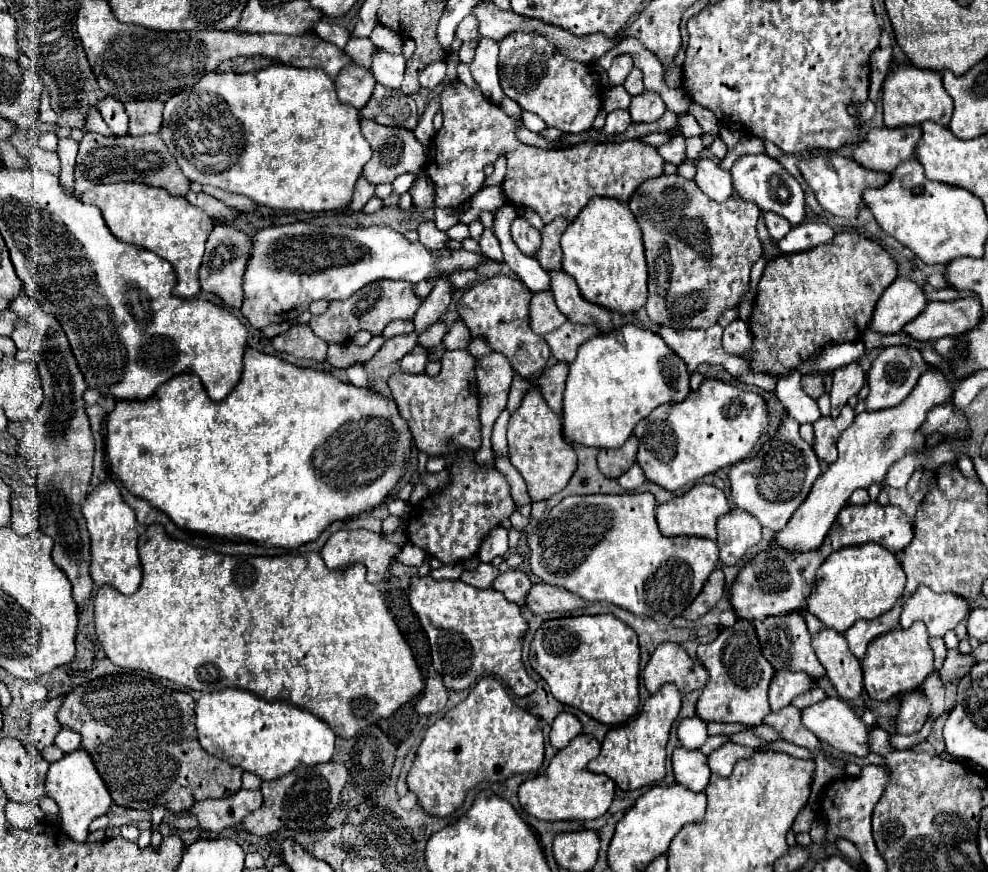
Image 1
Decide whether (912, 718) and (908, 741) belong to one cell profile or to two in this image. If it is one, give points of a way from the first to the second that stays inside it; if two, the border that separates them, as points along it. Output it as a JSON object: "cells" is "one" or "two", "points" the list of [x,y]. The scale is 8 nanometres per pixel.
{"cells":"two","points":[[896,734],[917,734],[922,729],[925,722],[927,722],[928,717]]}

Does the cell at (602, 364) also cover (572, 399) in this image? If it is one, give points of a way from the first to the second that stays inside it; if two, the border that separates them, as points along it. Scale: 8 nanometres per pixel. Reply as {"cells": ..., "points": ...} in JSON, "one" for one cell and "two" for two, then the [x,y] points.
{"cells":"one","points":[[598,390]]}

